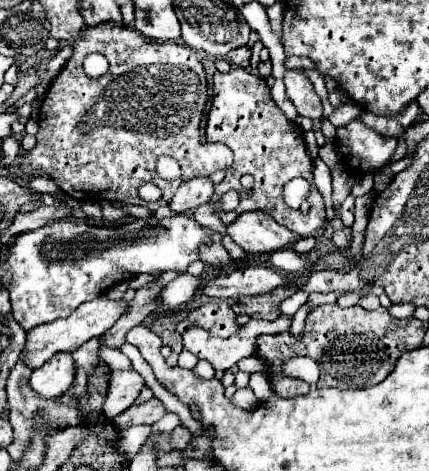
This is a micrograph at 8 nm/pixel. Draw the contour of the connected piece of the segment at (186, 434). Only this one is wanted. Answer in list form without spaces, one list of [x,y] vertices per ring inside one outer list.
[[[184,426],[175,428],[170,434],[170,445],[173,449],[184,450],[191,441],[193,435]]]

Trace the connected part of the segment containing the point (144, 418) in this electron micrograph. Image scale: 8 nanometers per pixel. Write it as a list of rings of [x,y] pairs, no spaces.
[[[153,398],[141,406],[135,406],[135,404],[129,406],[123,414],[115,416],[111,422],[117,430],[123,430],[123,428],[133,426],[133,424],[155,424],[165,416],[165,413],[163,404]]]

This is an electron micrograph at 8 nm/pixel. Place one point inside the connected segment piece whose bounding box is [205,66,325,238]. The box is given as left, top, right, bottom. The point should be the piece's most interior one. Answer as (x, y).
(266, 145)

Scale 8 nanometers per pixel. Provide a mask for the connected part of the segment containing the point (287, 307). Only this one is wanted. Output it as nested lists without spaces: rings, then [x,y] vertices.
[[[295,292],[295,294],[289,296],[283,304],[279,304],[281,314],[285,314],[285,316],[293,316],[293,314],[299,310],[299,306],[301,306],[307,298],[309,298],[307,292]]]

